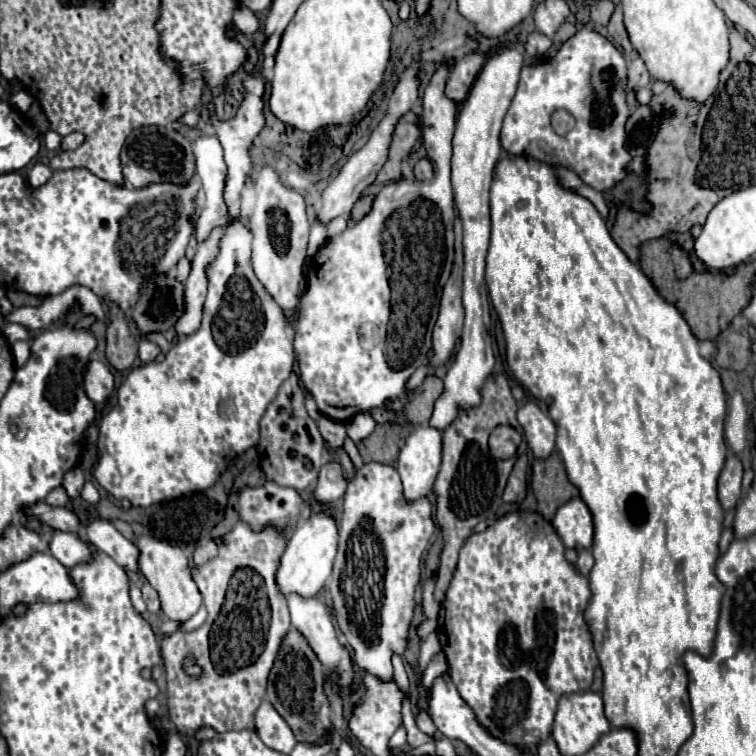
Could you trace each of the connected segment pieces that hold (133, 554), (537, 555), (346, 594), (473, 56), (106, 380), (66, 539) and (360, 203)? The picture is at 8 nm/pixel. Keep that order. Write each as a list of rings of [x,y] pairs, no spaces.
[[[92,513],[90,523],[86,525],[86,535],[88,535],[88,541],[96,549],[104,551],[126,571],[132,571],[132,573],[140,571],[138,569],[138,557],[140,557],[138,547],[134,545],[134,541],[128,541],[126,537],[122,537],[122,533],[118,533],[110,521],[100,519]]]
[[[530,511],[508,513],[508,515],[500,517],[492,527],[488,527],[488,529],[484,529],[480,533],[472,533],[466,539],[466,543],[460,549],[458,567],[456,567],[454,577],[450,581],[450,587],[446,591],[446,599],[442,601],[442,607],[440,607],[436,633],[438,633],[438,639],[440,639],[442,651],[446,655],[446,661],[448,661],[452,683],[456,685],[460,697],[476,713],[478,723],[484,729],[488,729],[490,735],[496,735],[498,739],[514,745],[516,749],[530,753],[542,741],[546,741],[550,737],[550,733],[552,733],[552,721],[554,721],[554,711],[556,711],[556,703],[558,703],[560,695],[564,695],[564,693],[582,693],[582,691],[590,689],[594,669],[598,667],[598,657],[596,657],[594,647],[592,647],[592,637],[590,637],[590,631],[588,631],[588,627],[584,623],[584,609],[586,609],[590,597],[592,597],[592,593],[590,593],[588,577],[584,577],[582,573],[578,573],[576,567],[566,561],[566,557],[564,557],[564,545],[560,543],[560,537],[556,535],[554,527],[540,513],[530,513]]]
[[[368,463],[358,469],[354,479],[348,479],[348,491],[344,495],[344,515],[340,521],[338,555],[330,575],[330,595],[338,613],[338,627],[354,649],[354,661],[380,681],[392,679],[392,653],[402,655],[408,641],[408,625],[414,615],[414,591],[422,579],[422,553],[428,549],[428,541],[436,531],[432,519],[432,503],[422,497],[414,503],[406,503],[402,495],[400,475],[392,465]]]
[[[468,53],[464,55],[464,59],[456,61],[456,65],[452,67],[448,81],[446,81],[446,97],[452,99],[454,103],[462,103],[472,87],[472,83],[476,81],[480,69],[482,69],[482,57],[478,53]]]
[[[100,361],[88,363],[88,371],[84,371],[84,391],[94,403],[102,403],[114,391],[114,377],[108,365]]]
[[[54,531],[50,541],[50,553],[70,569],[92,561],[92,549],[88,541],[76,537],[74,533],[64,533],[64,531]]]
[[[368,193],[368,195],[364,195],[364,197],[360,197],[356,203],[354,203],[354,209],[352,209],[352,213],[350,213],[350,219],[352,219],[352,223],[356,223],[356,221],[360,221],[368,211],[370,211],[370,207],[372,207],[372,201],[374,201],[374,195],[372,193]]]

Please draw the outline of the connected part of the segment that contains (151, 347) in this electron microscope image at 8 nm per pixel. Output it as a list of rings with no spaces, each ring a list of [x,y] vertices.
[[[144,341],[140,343],[140,361],[142,363],[150,363],[154,361],[154,357],[160,353],[160,347],[156,343],[150,343],[150,341]]]

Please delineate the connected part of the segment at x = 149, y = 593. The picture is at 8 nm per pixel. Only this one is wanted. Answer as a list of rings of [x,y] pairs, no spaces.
[[[144,583],[144,585],[142,585],[142,597],[144,597],[146,607],[148,607],[150,613],[158,613],[158,611],[160,611],[158,593],[156,593],[156,589],[154,589],[150,583]]]

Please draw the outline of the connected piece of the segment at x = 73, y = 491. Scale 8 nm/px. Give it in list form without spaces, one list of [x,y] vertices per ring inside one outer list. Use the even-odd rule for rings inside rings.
[[[72,469],[72,471],[68,471],[68,475],[64,475],[64,483],[62,483],[62,487],[66,489],[68,497],[76,499],[76,497],[80,495],[82,487],[84,487],[84,473],[82,473],[80,469]]]

